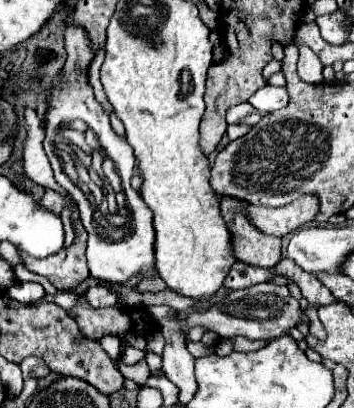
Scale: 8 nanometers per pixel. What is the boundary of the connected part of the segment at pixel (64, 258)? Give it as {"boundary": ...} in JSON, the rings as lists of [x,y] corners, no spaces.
{"boundary":[[[74,211],[72,221],[78,225],[76,227],[78,235],[70,247],[64,247],[60,253],[50,255],[40,261],[22,253],[24,265],[38,275],[46,275],[58,291],[68,291],[88,279],[88,267],[86,267],[86,255],[84,255],[86,253],[86,231],[76,219],[78,215]]]}

